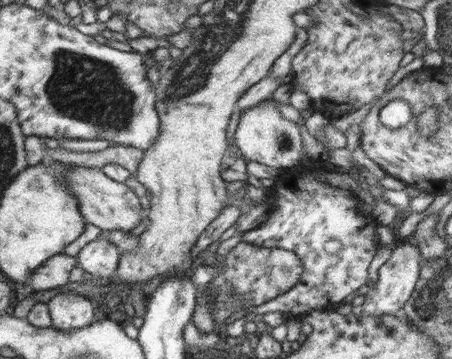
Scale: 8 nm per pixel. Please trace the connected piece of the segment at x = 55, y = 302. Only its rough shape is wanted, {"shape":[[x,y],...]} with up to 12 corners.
{"shape":[[60,293],[47,303],[52,326],[89,327],[95,308],[83,295]]}

